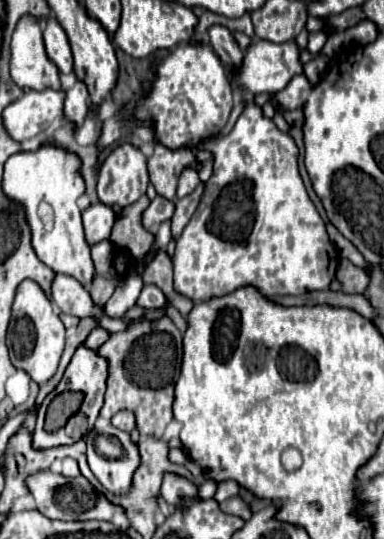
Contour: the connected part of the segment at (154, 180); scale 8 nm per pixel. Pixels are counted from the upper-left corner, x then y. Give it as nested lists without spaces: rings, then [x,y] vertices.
[[[155,144],[155,152],[147,162],[151,184],[157,188],[159,196],[175,198],[177,178],[185,166],[195,166],[195,154],[191,148],[167,148],[163,144]]]

